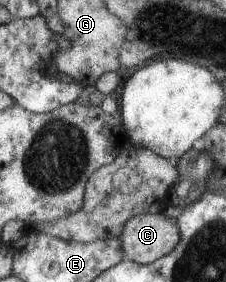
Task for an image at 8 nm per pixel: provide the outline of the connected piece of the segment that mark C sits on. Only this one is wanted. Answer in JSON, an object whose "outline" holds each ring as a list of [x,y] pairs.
{"outline":[[[162,212],[155,214],[145,213],[128,219],[123,225],[122,233],[119,237],[123,248],[123,259],[130,260],[137,264],[146,265],[154,262],[160,256],[166,255],[179,243],[179,226],[176,219],[168,218]]]}

